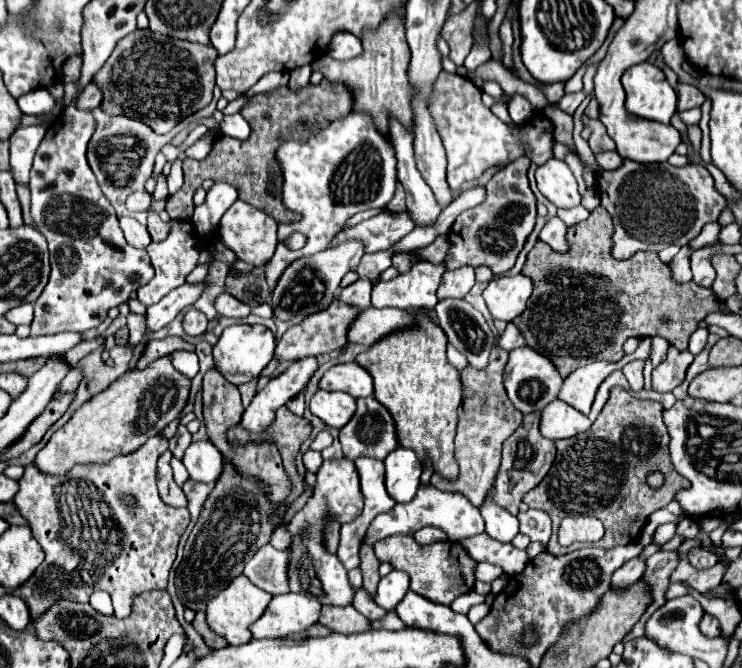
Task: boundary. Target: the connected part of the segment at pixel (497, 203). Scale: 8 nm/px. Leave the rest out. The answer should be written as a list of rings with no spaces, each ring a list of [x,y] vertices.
[[[521,156],[511,164],[507,164],[501,172],[493,174],[493,178],[487,182],[485,202],[457,216],[449,232],[451,248],[445,258],[447,270],[459,268],[461,264],[467,264],[467,266],[487,264],[495,274],[501,274],[515,264],[517,254],[521,252],[527,236],[531,234],[535,226],[535,216],[537,216],[537,210],[535,210],[537,200],[527,180],[529,166],[531,166],[531,160],[527,156]]]

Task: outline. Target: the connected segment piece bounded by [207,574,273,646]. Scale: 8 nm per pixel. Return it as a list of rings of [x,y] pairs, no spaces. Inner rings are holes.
[[[237,576],[219,596],[211,598],[207,602],[207,622],[209,626],[227,638],[229,644],[247,644],[251,640],[251,632],[249,632],[249,626],[261,618],[261,614],[265,612],[267,604],[271,602],[271,594],[269,592],[263,592],[261,588],[255,588],[255,584],[251,584],[247,580],[247,576]]]

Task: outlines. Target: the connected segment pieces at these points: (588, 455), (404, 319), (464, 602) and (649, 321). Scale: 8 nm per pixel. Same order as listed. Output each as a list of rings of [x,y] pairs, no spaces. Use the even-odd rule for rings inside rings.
[[[613,388],[611,390],[611,398],[607,400],[605,408],[601,410],[599,418],[593,422],[591,430],[573,436],[573,438],[565,438],[555,442],[557,446],[557,458],[549,470],[549,474],[543,478],[543,482],[533,488],[531,492],[527,492],[527,496],[523,498],[523,502],[529,508],[537,508],[547,512],[553,518],[553,536],[547,544],[547,550],[551,554],[559,554],[563,556],[567,550],[563,546],[559,546],[557,542],[557,532],[559,532],[559,524],[563,518],[573,516],[573,514],[587,514],[587,516],[595,516],[597,520],[603,522],[605,526],[605,536],[591,544],[591,546],[601,546],[601,548],[613,548],[619,544],[629,544],[635,542],[641,528],[641,522],[645,522],[653,512],[665,508],[677,490],[681,488],[689,488],[689,480],[683,478],[679,472],[675,472],[671,460],[669,460],[669,448],[667,448],[669,436],[663,424],[663,406],[659,402],[651,402],[651,400],[637,400],[633,398],[629,392],[625,392],[623,388]],[[629,446],[637,446],[637,454],[631,452]],[[651,470],[661,470],[665,474],[665,484],[659,490],[651,490],[645,482],[647,472]]]
[[[367,308],[363,310],[347,330],[347,340],[363,346],[371,346],[383,336],[407,328],[413,324],[413,318],[407,310],[397,308]]]
[[[471,590],[471,592],[463,594],[463,596],[459,596],[455,602],[451,602],[451,608],[453,608],[455,612],[467,614],[471,606],[475,606],[475,604],[479,604],[479,602],[483,602],[483,600],[485,600],[485,596],[481,596],[481,594],[477,594],[477,592]]]
[[[597,206],[585,222],[567,230],[567,244],[571,244],[567,252],[555,252],[547,248],[543,240],[539,240],[529,252],[521,270],[521,274],[533,280],[535,288],[525,312],[519,314],[513,324],[521,330],[527,346],[547,356],[563,378],[567,378],[575,368],[595,360],[617,362],[623,356],[623,342],[631,336],[645,338],[659,334],[667,338],[669,344],[675,344],[675,348],[680,351],[687,350],[689,336],[697,330],[697,324],[705,318],[705,314],[719,312],[717,296],[713,290],[699,288],[695,282],[675,284],[671,280],[669,266],[659,260],[657,252],[637,252],[631,260],[615,260],[611,256],[611,232],[613,220],[609,212],[603,206]],[[663,314],[671,318],[669,324],[659,322]]]

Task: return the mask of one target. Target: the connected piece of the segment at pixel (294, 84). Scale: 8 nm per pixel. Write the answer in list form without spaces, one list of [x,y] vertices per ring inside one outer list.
[[[305,65],[291,70],[289,74],[290,79],[288,86],[291,88],[291,90],[298,90],[309,83],[310,76],[312,74],[312,68],[311,65]]]

